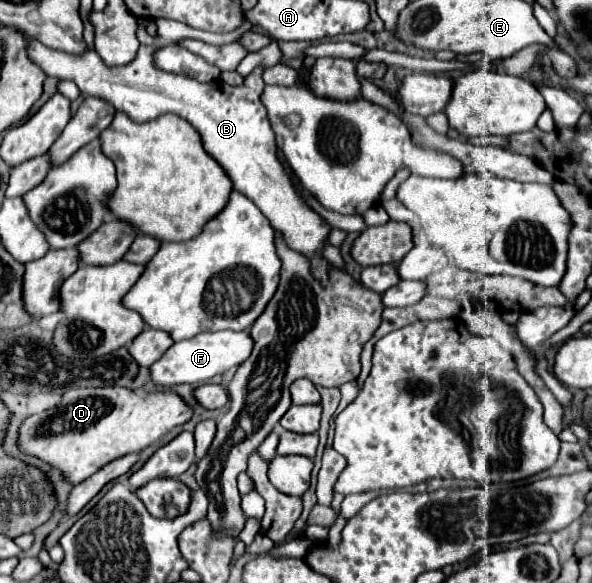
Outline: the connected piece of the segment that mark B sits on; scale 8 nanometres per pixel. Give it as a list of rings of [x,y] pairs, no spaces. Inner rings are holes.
[[[28,39],[26,51],[28,59],[36,63],[46,75],[56,79],[72,79],[84,95],[108,101],[110,105],[114,105],[116,111],[126,113],[136,123],[152,121],[164,113],[184,117],[200,133],[206,153],[224,167],[224,171],[234,183],[234,189],[244,193],[258,205],[258,209],[268,217],[272,227],[276,227],[284,235],[286,243],[292,249],[312,257],[314,277],[320,283],[326,283],[328,261],[320,255],[320,249],[322,243],[328,239],[330,225],[296,195],[292,181],[288,179],[288,175],[276,159],[274,133],[266,109],[260,101],[260,93],[264,89],[262,67],[256,67],[246,77],[242,87],[232,87],[226,85],[222,79],[200,83],[192,77],[164,73],[164,69],[156,69],[156,47],[152,45],[140,45],[138,57],[124,67],[104,65],[94,49],[88,49],[80,53],[80,57],[76,57],[72,53],[48,49],[36,39]]]

